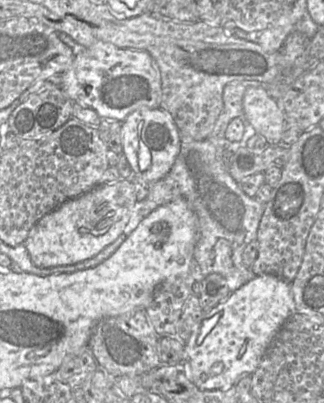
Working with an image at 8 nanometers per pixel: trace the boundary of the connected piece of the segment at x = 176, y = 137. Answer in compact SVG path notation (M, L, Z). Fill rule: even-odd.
M141 107L121 123L123 154L132 171L154 183L168 174L180 152L181 135L172 116L161 107Z

